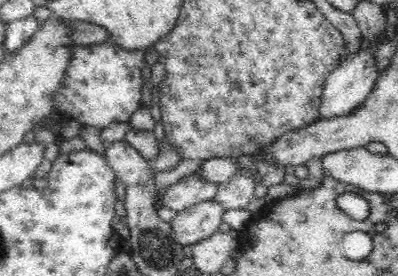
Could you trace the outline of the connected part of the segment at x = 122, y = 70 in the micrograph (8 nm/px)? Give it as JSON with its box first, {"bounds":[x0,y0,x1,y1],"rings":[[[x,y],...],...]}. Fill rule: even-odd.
{"bounds":[54,43,144,129],"rings":[[[114,43],[76,46],[55,93],[54,109],[66,111],[69,119],[80,121],[83,127],[88,124],[103,129],[114,121],[129,122],[142,101],[144,56],[144,50],[124,49]]]}

